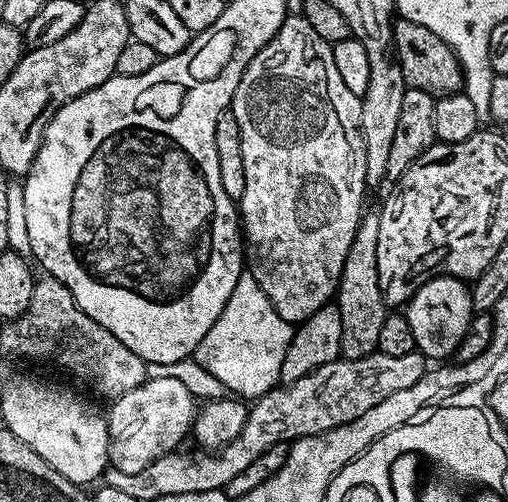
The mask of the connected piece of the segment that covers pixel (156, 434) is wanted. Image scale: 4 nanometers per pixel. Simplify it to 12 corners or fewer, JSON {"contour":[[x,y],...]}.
{"contour":[[178,376],[109,405],[109,463],[140,474],[192,432]]}

